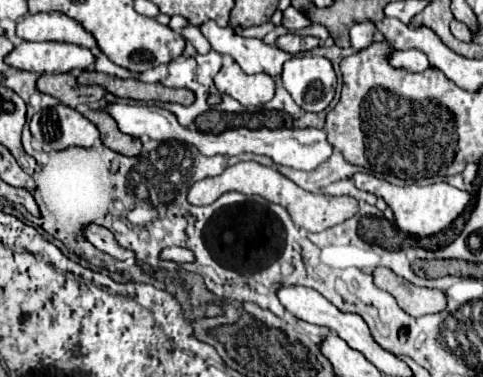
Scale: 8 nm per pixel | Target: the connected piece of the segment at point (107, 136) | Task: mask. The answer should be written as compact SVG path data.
M89 109L83 115L99 129L101 141L109 149L113 149L113 151L117 151L121 155L139 155L141 153L141 141L137 137L121 133L119 127L117 127L117 123L115 123L115 119L109 113Z

